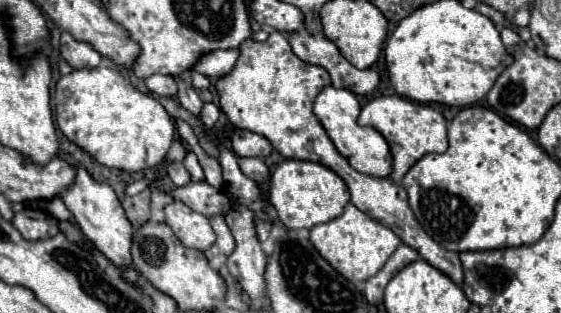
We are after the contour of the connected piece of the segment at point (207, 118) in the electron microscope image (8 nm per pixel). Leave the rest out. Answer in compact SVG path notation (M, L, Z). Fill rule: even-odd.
M205 103L205 105L203 105L203 111L199 113L199 119L201 119L203 125L213 125L213 123L217 121L219 113L221 113L221 111L219 111L217 105L213 105L213 103Z

